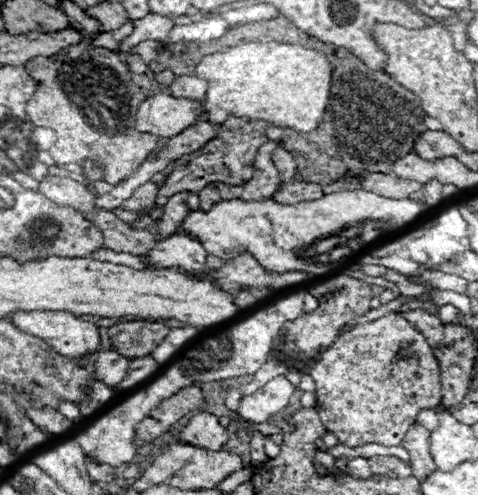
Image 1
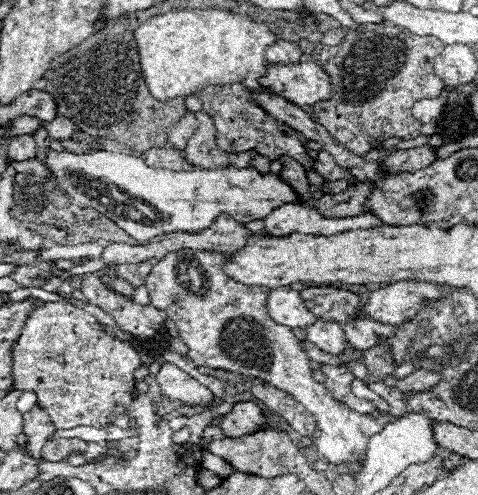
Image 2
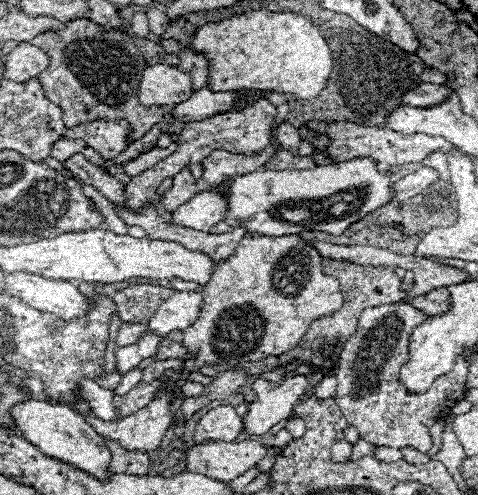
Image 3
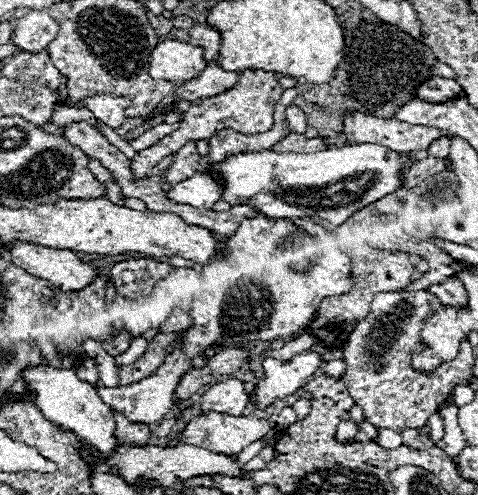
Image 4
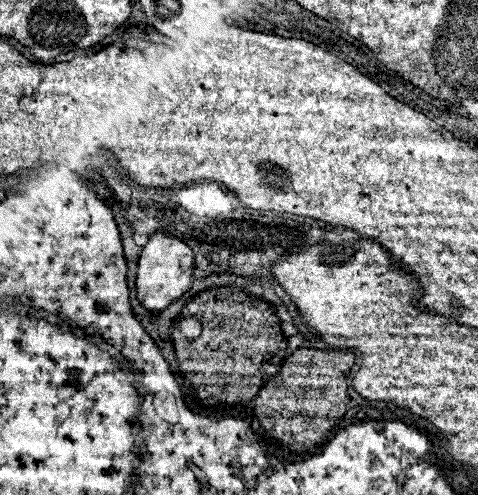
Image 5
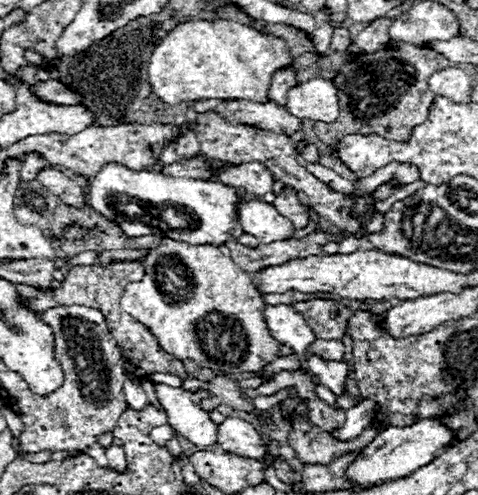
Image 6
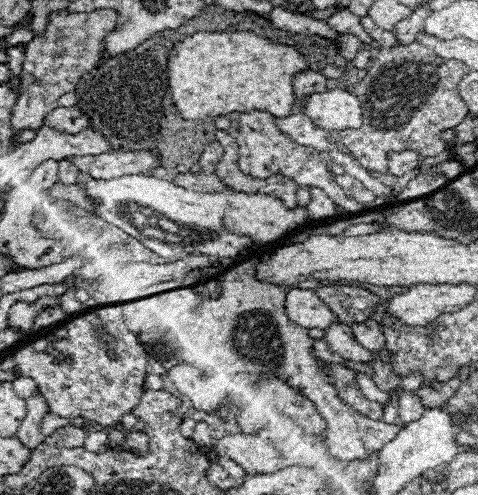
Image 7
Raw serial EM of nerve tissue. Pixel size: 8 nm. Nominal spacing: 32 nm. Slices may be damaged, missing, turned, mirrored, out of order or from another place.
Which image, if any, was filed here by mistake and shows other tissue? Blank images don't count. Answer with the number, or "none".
5

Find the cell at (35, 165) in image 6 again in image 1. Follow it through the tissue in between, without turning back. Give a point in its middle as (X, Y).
(433, 189)

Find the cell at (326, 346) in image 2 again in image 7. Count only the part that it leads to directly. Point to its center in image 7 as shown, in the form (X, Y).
(340, 339)

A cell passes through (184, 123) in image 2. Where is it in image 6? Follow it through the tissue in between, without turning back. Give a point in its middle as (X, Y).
(186, 147)

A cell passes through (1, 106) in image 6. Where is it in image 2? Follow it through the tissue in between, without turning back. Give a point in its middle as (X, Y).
(45, 23)

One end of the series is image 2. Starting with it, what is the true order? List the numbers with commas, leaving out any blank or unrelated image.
2, 1, 7, 4, 3, 6

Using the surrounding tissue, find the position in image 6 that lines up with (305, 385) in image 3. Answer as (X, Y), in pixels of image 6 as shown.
(154, 391)

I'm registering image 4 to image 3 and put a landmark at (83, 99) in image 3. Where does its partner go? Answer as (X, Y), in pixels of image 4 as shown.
(92, 69)

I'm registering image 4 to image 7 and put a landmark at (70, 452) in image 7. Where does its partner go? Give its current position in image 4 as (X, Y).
(412, 451)

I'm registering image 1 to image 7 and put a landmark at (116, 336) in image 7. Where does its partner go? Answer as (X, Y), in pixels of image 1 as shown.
(342, 356)

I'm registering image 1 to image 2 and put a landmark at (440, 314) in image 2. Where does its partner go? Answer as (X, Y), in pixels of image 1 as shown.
(27, 344)

